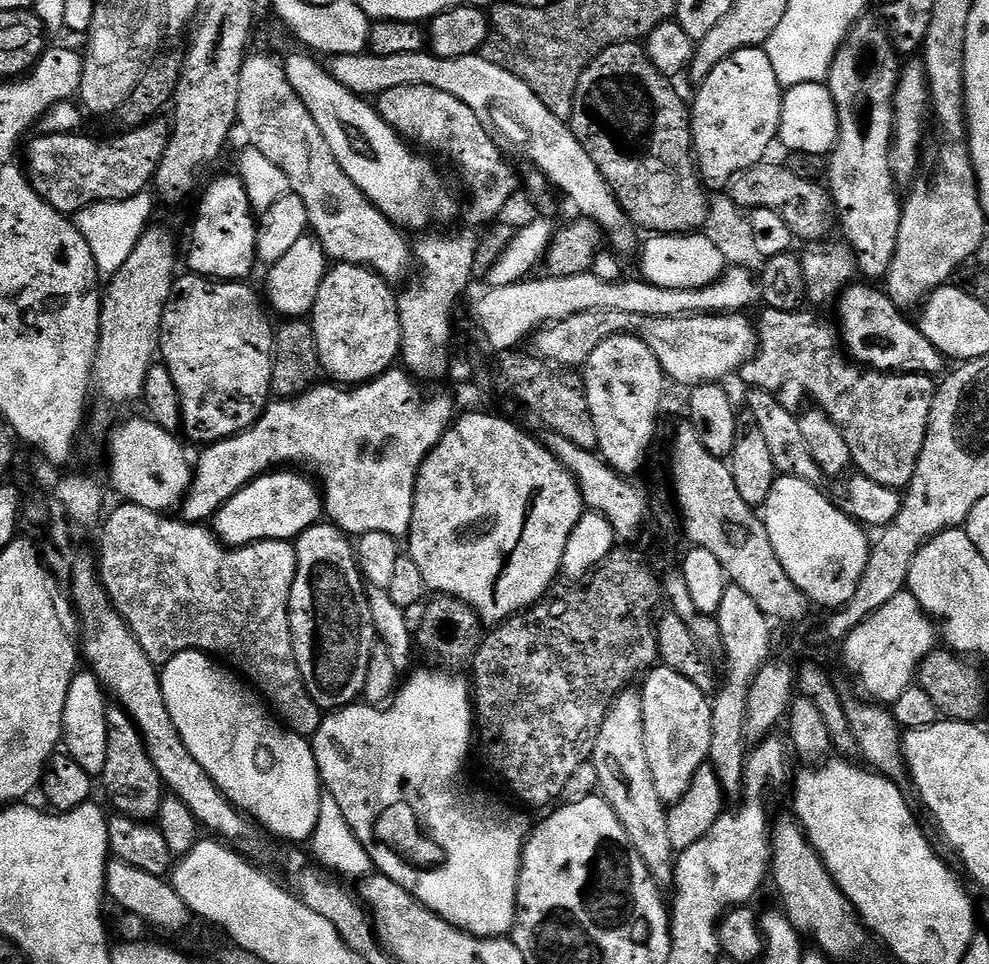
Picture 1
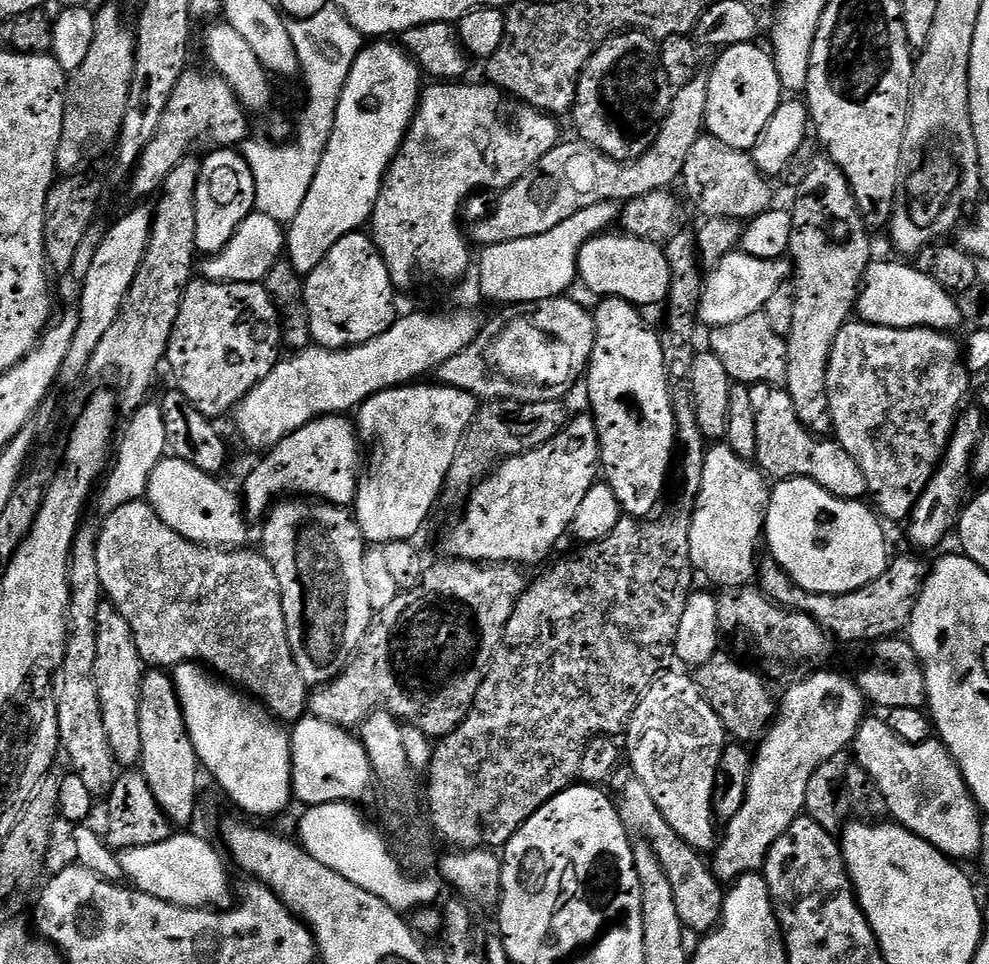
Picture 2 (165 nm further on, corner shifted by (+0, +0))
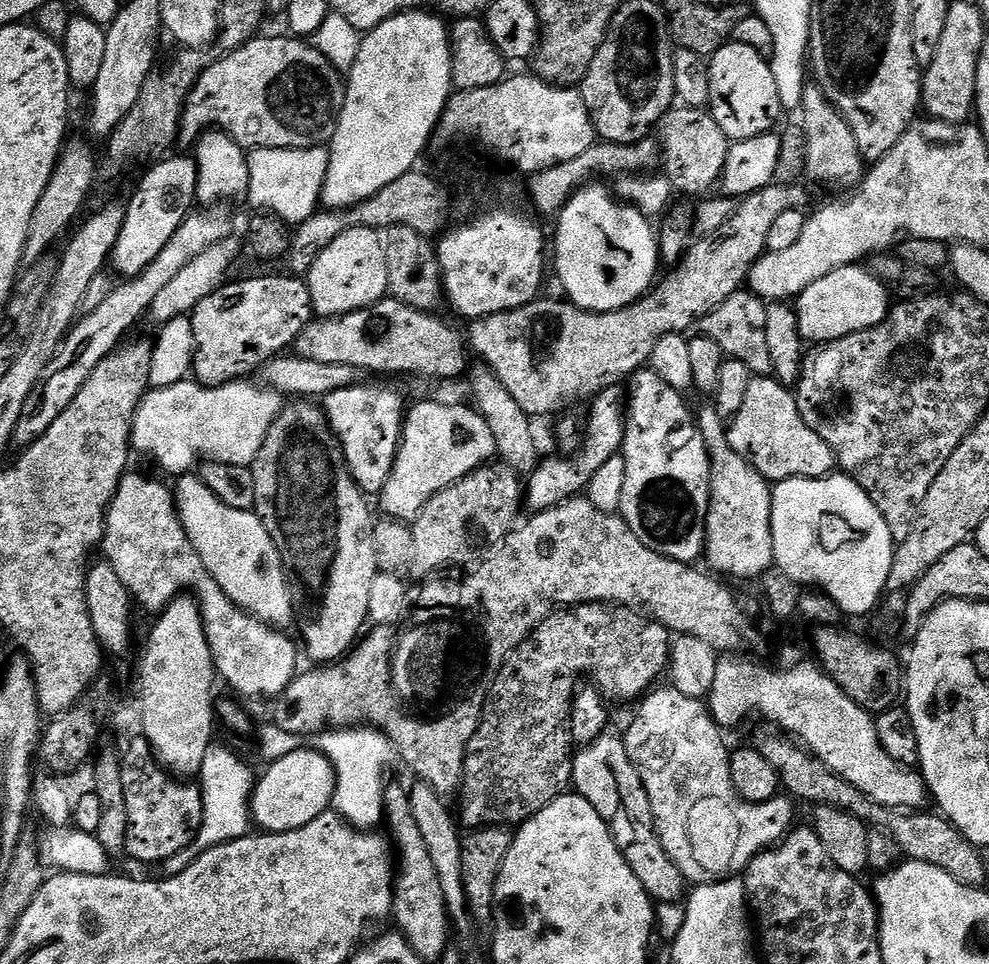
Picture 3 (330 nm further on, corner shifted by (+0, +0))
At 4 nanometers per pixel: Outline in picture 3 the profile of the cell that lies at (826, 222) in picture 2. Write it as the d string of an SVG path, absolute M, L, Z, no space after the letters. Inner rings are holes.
M805 83L798 115L801 116L799 119L806 134L807 179L817 180L820 184L833 184L836 188L848 188L847 190L860 185L866 175L866 161L858 150L854 130L850 130L844 115L828 101L819 84Z

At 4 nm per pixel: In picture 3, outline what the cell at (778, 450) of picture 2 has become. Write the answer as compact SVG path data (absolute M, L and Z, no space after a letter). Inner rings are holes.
M753 378L742 410L727 425L730 446L747 457L769 482L793 478L818 480L833 475L836 455L802 415L799 399L788 392L791 391L775 378Z

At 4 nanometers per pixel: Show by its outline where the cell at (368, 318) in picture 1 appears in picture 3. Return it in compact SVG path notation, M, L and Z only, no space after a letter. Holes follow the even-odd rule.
M351 228L338 234L338 238L334 238L322 254L318 254L306 273L312 311L317 317L350 314L354 310L368 308L389 295L384 245L385 241L377 229Z

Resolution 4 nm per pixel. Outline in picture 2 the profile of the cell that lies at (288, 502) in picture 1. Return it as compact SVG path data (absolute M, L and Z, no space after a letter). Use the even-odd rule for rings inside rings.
M347 415L321 416L310 421L272 445L265 455L269 456L253 466L244 484L244 496L242 492L243 511L253 521L263 521L277 501L289 494L341 506L351 505L362 476L360 448L362 452L356 425Z

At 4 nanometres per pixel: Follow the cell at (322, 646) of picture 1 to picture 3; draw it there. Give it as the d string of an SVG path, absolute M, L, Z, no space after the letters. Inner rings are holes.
M308 398L285 403L250 467L256 499L254 511L278 546L299 595L300 592L304 595L304 605L298 608L299 639L302 644L304 639L317 665L331 665L348 655L365 631L364 624L369 623L370 586L378 571L372 537L374 515L368 509L369 497L354 482L344 451L340 449L340 438L333 434L323 407Z

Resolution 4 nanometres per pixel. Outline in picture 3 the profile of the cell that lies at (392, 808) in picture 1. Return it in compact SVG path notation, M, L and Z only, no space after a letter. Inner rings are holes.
M301 746L285 757L271 761L264 777L255 781L251 795L251 819L257 829L266 832L298 830L318 814L329 811L336 789L336 770L331 760L315 747Z

